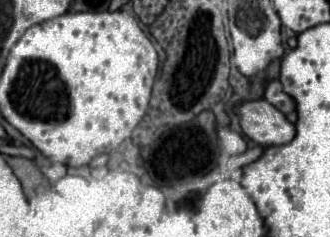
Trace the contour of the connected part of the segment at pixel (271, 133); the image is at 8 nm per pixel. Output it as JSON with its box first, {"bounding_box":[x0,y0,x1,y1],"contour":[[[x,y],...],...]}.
{"bounding_box":[235,99,295,147],"contour":[[[265,99],[243,101],[235,107],[235,113],[239,115],[243,133],[261,147],[283,145],[291,141],[295,133],[287,117]]]}

